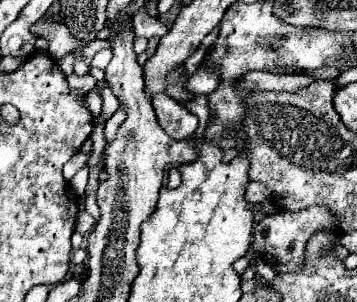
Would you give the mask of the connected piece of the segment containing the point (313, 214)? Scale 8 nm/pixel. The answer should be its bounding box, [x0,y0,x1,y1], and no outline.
[252,206,338,274]

